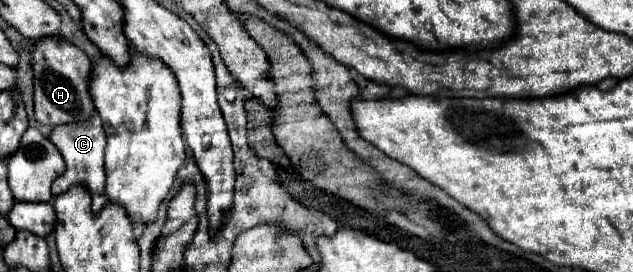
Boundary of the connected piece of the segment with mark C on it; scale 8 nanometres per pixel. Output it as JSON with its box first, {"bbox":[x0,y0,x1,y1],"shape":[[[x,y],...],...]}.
{"bbox":[50,113,106,213],"shape":[[[96,113],[88,121],[82,121],[82,123],[72,123],[72,125],[66,123],[66,125],[52,127],[50,141],[56,145],[56,149],[62,153],[62,157],[66,161],[66,171],[58,177],[58,181],[52,183],[52,195],[60,195],[60,193],[68,191],[72,185],[82,183],[92,193],[92,207],[98,213],[106,203],[106,195],[104,195],[104,183],[106,183],[106,173],[104,173],[106,133],[104,133],[104,127],[102,127],[102,119],[98,119],[98,113]]]}

